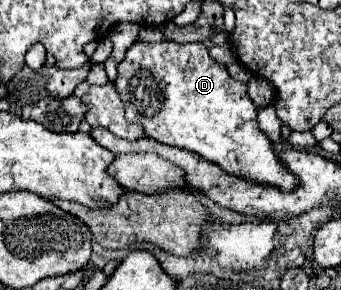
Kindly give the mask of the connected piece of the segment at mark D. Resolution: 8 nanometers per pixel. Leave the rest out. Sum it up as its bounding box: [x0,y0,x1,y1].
[113,42,299,192]

